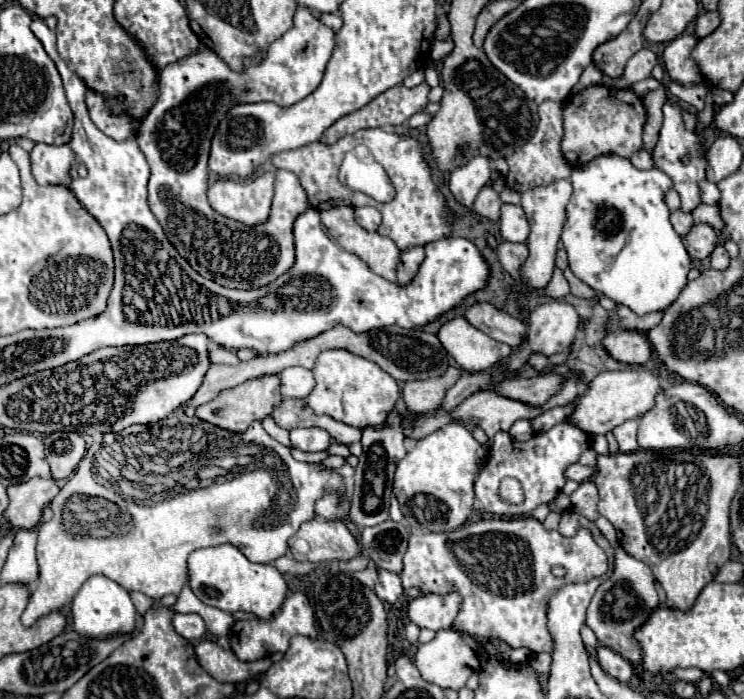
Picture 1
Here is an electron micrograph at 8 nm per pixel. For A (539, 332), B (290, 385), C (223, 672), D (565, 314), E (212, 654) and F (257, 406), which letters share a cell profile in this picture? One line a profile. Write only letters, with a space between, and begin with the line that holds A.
A D
B
C E
F

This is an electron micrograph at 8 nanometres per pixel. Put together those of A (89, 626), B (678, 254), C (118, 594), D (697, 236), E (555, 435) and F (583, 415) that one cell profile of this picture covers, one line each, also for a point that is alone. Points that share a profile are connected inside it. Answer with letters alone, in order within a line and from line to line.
A C
B
D
E
F

